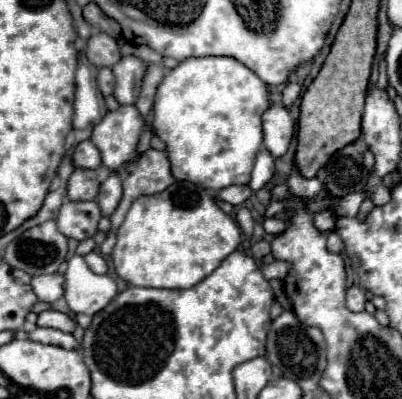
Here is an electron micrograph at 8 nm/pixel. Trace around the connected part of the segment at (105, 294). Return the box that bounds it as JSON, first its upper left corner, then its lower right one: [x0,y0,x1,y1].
[64,256,116,316]

